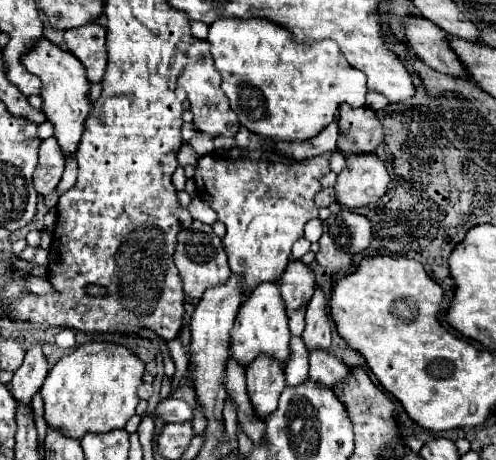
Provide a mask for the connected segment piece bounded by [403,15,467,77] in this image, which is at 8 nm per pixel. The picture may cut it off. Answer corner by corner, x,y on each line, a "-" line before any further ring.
409,15
405,19
405,41
411,47
411,51
431,69
453,75
453,77
467,77
465,67
453,53
453,49
447,43
447,33
435,27
431,21

